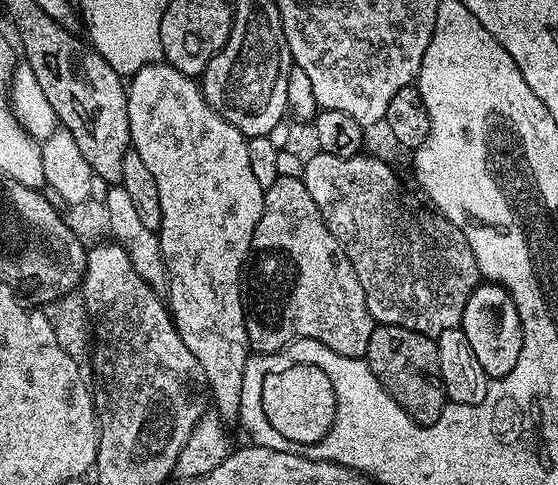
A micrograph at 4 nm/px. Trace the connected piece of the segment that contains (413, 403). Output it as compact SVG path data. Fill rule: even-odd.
M375 324L364 360L384 391L418 424L430 425L447 405L435 338L425 337L408 327Z

